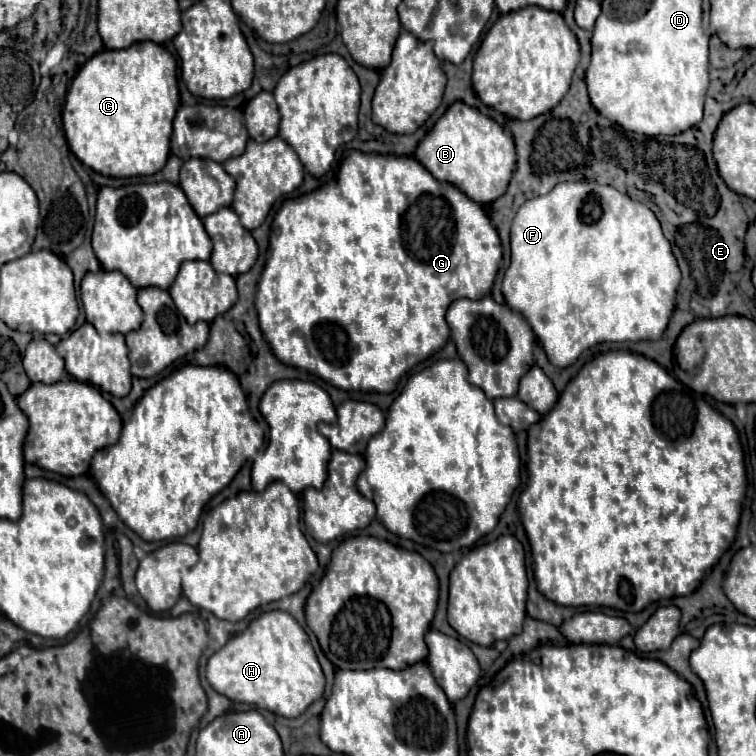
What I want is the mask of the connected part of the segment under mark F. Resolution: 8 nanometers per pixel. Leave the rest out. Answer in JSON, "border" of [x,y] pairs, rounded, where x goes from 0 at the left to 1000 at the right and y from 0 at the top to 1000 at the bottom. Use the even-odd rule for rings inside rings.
{"border":[[[770,238],[770,241],[741,241],[741,246],[733,246],[725,257],[701,262],[688,272],[688,278],[683,280],[680,294],[677,294],[675,325],[677,325],[677,344],[675,344],[675,352],[672,352],[672,357],[667,362],[667,373],[664,373],[667,397],[677,410],[688,413],[698,423],[698,429],[704,431],[704,437],[706,437],[712,452],[717,455],[725,476],[733,484],[749,487],[749,484],[759,481],[765,476],[765,471],[772,463],[783,460],[786,455],[870,450],[878,442],[878,437],[886,426],[886,418],[892,413],[894,381],[899,376],[899,354],[897,354],[897,347],[894,347],[894,339],[889,333],[884,315],[876,310],[870,288],[865,286],[865,280],[854,270],[836,265],[833,259],[817,254],[810,246],[796,246],[796,243],[775,241],[775,238]]]}

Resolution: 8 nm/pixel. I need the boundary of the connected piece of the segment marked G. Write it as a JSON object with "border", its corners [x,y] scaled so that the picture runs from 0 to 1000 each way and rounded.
{"border":[[[463,198],[452,214],[444,241],[434,241],[426,249],[402,257],[392,265],[378,265],[365,280],[357,302],[357,339],[352,344],[349,360],[341,373],[339,410],[349,450],[357,455],[360,466],[370,479],[386,487],[405,489],[423,497],[429,505],[447,511],[452,516],[471,519],[521,519],[526,503],[548,487],[553,479],[563,476],[593,452],[593,429],[587,423],[593,405],[606,394],[640,394],[648,389],[659,349],[664,344],[664,325],[656,302],[640,283],[638,272],[616,262],[598,243],[577,238],[548,206],[505,206],[505,204],[479,204]]]}

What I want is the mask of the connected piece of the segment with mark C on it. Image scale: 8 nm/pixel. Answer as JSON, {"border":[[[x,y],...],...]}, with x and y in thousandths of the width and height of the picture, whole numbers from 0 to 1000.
{"border":[[[204,56],[175,58],[167,66],[138,66],[122,74],[95,106],[85,138],[85,177],[98,206],[130,230],[148,235],[198,233],[217,222],[225,204],[225,180],[233,146],[238,140],[233,82]]]}

